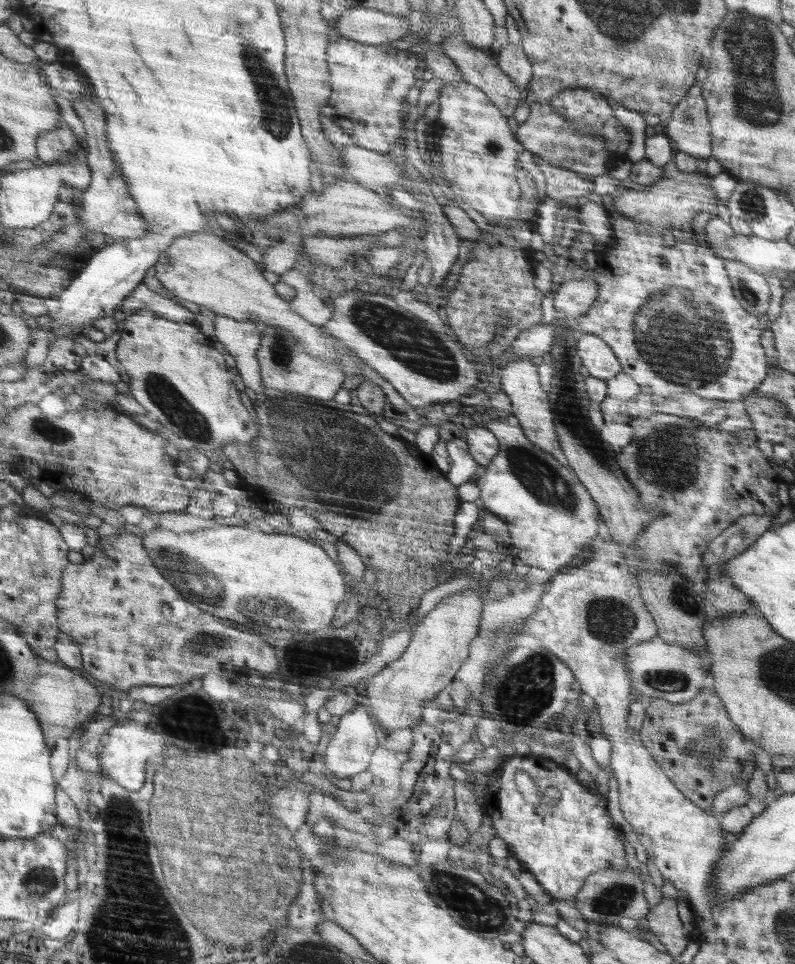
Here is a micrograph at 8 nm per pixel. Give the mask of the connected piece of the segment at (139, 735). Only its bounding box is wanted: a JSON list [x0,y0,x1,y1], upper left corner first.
[99,722,164,790]

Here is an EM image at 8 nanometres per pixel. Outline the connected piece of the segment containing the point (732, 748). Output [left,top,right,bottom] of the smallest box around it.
[639,688,759,812]

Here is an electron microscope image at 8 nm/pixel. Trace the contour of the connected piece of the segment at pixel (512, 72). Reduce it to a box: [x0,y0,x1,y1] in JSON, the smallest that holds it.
[494,43,533,91]

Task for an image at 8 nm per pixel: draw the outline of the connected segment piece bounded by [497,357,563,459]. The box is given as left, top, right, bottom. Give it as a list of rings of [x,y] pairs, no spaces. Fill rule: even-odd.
[[[516,357],[506,359],[506,365],[497,370],[498,383],[511,400],[512,416],[521,420],[522,430],[525,430],[526,438],[534,443],[540,450],[545,450],[554,457],[561,457],[559,436],[555,424],[552,424],[552,413],[548,406],[548,394],[542,390],[538,377],[538,366],[532,363],[530,357]]]

